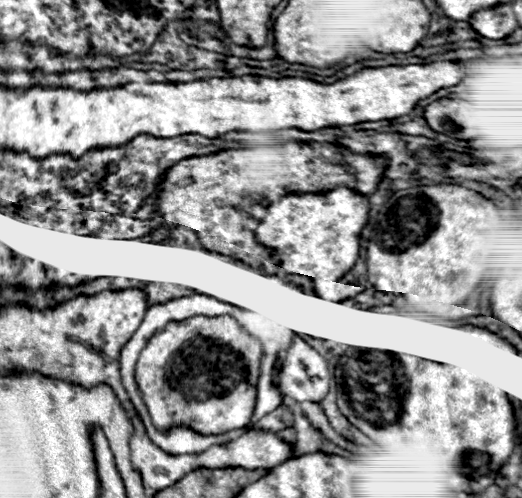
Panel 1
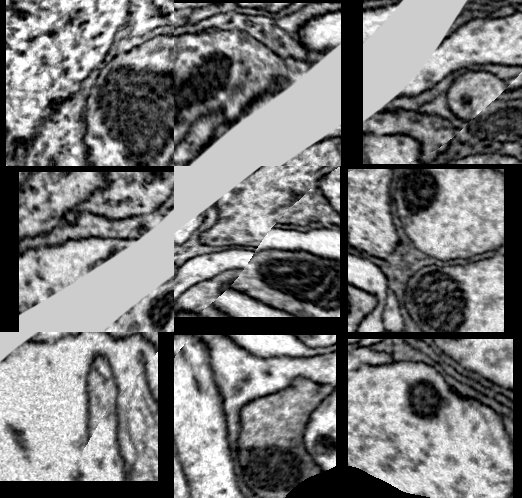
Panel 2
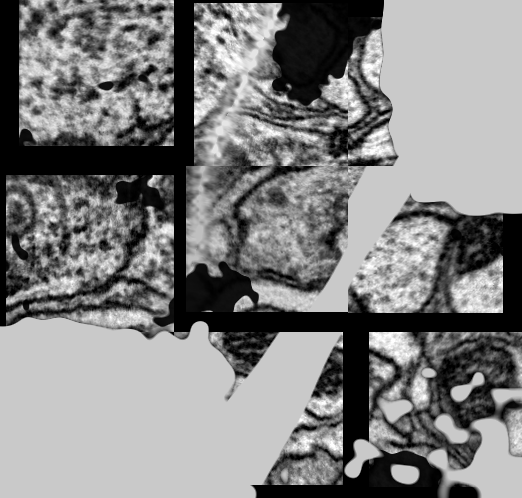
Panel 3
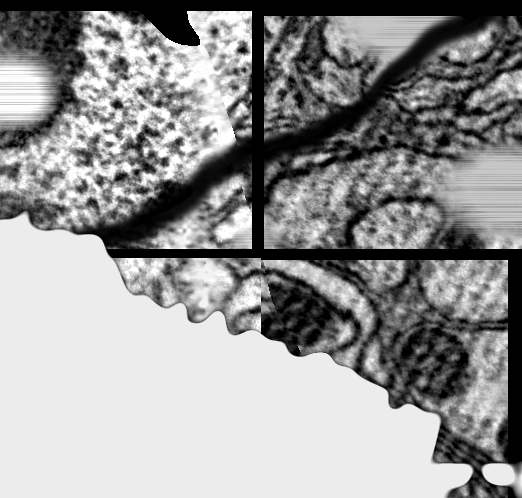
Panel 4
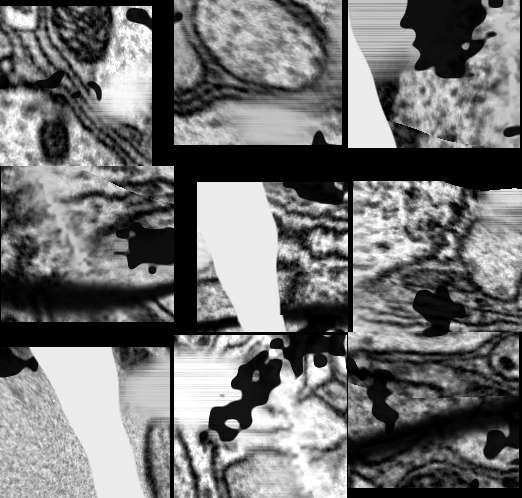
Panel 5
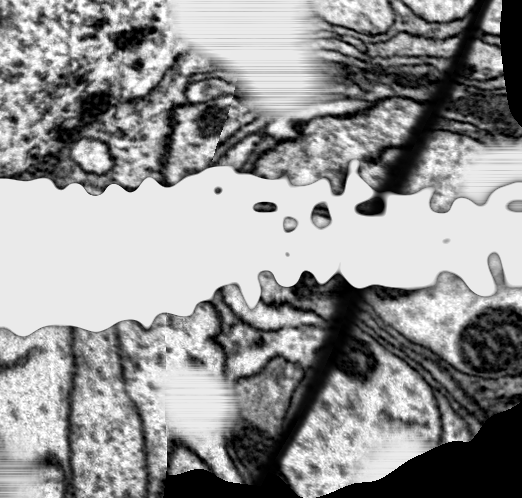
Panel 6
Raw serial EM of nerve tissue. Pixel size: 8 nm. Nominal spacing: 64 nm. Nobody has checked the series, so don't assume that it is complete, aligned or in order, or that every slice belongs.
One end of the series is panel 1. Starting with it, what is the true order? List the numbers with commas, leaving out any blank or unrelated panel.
1, 5, 3, 2, 4, 6

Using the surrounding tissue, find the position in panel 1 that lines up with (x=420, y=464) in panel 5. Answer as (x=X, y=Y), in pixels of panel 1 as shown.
(x=377, y=307)

